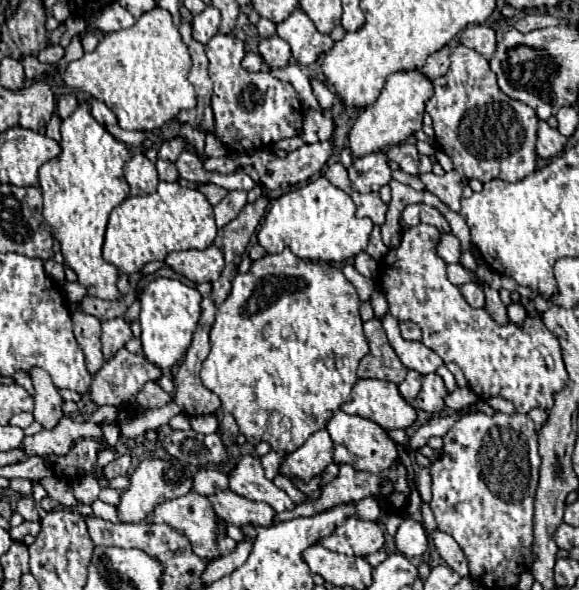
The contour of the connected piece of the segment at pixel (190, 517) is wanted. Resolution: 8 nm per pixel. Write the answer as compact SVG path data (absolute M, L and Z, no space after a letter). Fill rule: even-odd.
M194 490L180 496L180 498L174 498L174 500L166 500L166 502L160 502L154 512L150 512L150 516L146 516L146 522L150 524L170 524L170 528L182 532L190 544L192 544L192 552L200 558L208 558L208 560L214 560L214 558L220 558L220 556L226 556L230 552L236 550L236 540L232 540L230 536L222 536L220 530L218 530L218 516L212 508L212 504L208 502L206 496L198 496Z

